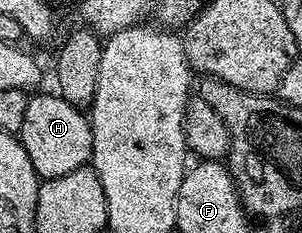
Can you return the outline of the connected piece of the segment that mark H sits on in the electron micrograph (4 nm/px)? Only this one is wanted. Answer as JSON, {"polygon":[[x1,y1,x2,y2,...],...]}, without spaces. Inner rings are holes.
{"polygon":[[57,92,37,93,26,102,20,134,24,151,28,151,28,159,32,159,32,167,42,179,68,175,83,168,92,157,89,116,79,106,65,101]]}

